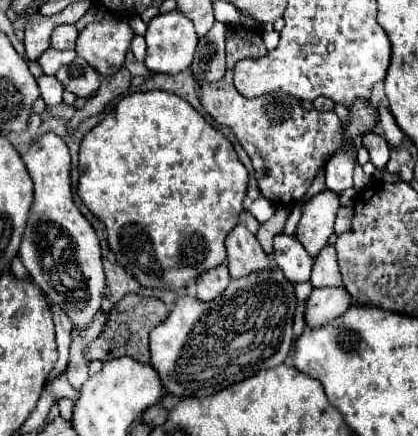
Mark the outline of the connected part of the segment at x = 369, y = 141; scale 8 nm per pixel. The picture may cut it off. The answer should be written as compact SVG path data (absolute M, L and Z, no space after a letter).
M367 133L363 136L363 146L369 151L370 161L375 168L383 168L390 157L390 149L383 136Z

